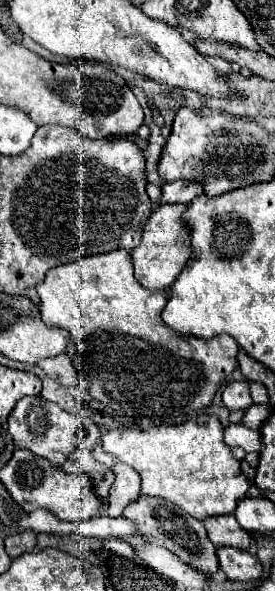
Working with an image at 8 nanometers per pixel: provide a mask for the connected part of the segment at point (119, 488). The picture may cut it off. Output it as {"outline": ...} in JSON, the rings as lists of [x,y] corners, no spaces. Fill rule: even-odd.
{"outline":[[[100,444],[94,448],[94,456],[96,456],[96,460],[104,462],[116,476],[116,482],[110,488],[108,516],[120,518],[122,510],[130,502],[136,502],[140,498],[140,478],[138,478],[138,472],[136,470],[126,470],[126,466],[122,466],[114,456],[104,454]]]}

